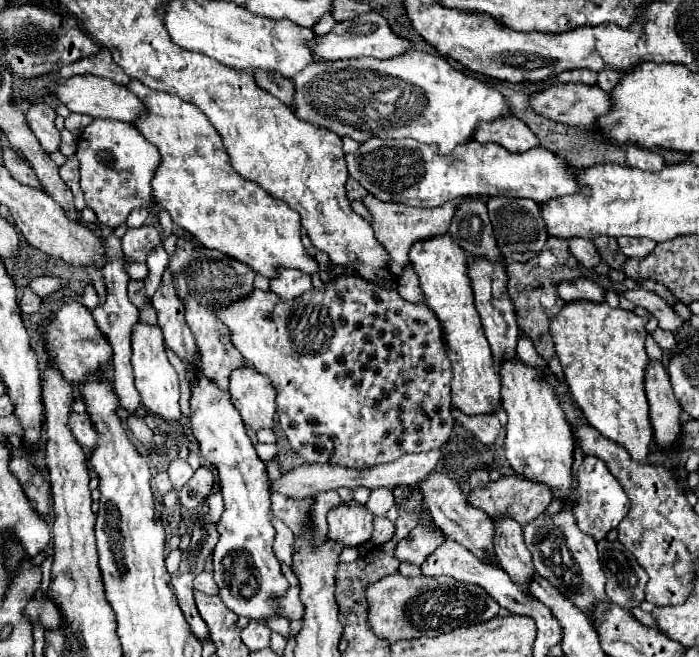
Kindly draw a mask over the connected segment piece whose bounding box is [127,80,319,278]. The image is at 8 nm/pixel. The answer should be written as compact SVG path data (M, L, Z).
M131 80L127 88L143 96L141 100L147 106L155 108L159 104L159 110L151 110L149 116L137 120L135 128L161 152L161 166L151 186L155 198L171 214L175 224L191 232L205 248L241 260L267 278L275 276L279 266L297 268L309 276L319 272L317 260L303 248L299 214L231 168L219 132L211 128L211 122L195 104L187 104L167 92L151 92L151 88L139 84L139 80Z

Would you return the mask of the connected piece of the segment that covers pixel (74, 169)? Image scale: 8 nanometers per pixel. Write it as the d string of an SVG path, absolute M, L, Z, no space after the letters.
M77 156L67 158L67 162L61 166L61 178L71 188L73 198L75 198L75 208L77 208L77 212L81 212L85 208L85 200L83 200L83 190L79 186L79 164L77 164Z

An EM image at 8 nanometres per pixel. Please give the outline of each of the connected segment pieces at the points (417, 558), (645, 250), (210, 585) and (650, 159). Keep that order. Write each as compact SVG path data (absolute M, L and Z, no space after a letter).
M423 526L413 528L403 540L395 546L395 558L399 562L409 562L415 566L421 566L423 560L439 546L443 544L443 534L439 530L429 530Z
M621 236L621 238L617 240L617 244L619 244L619 248L621 248L621 252L623 252L625 256L643 258L643 256L647 256L647 254L655 248L657 242L647 240L647 238L623 238L623 236Z
M205 569L197 578L195 578L195 590L203 592L203 594L217 594L217 584L213 580L213 572Z
M627 148L627 166L647 170L647 172L657 172L657 170L661 170L665 166L665 162L655 152L639 150L639 148Z

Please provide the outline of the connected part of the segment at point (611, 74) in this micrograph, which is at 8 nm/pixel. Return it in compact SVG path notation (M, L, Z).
M603 70L603 72L599 72L597 84L605 92L613 92L619 82L621 82L621 72L617 72L617 70Z

